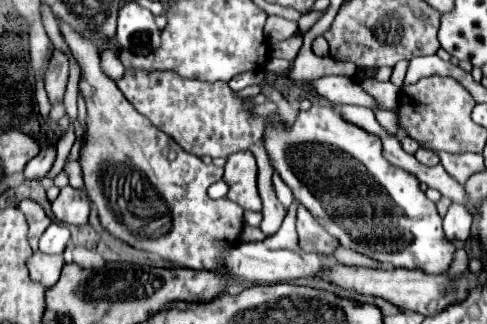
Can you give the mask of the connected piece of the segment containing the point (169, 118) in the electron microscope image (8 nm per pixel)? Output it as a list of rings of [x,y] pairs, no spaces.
[[[126,68],[124,76],[116,80],[118,88],[126,96],[126,100],[142,114],[146,116],[156,128],[172,136],[186,152],[196,156],[230,156],[238,150],[250,150],[258,162],[258,192],[262,198],[262,214],[264,220],[260,224],[262,232],[266,236],[272,236],[284,216],[286,210],[276,200],[274,188],[272,188],[272,174],[274,168],[270,166],[270,158],[262,146],[262,132],[264,132],[264,120],[262,118],[250,118],[250,110],[244,110],[240,98],[234,96],[228,82],[202,82],[202,80],[190,80],[182,78],[180,74],[172,70],[142,70],[142,68]]]

